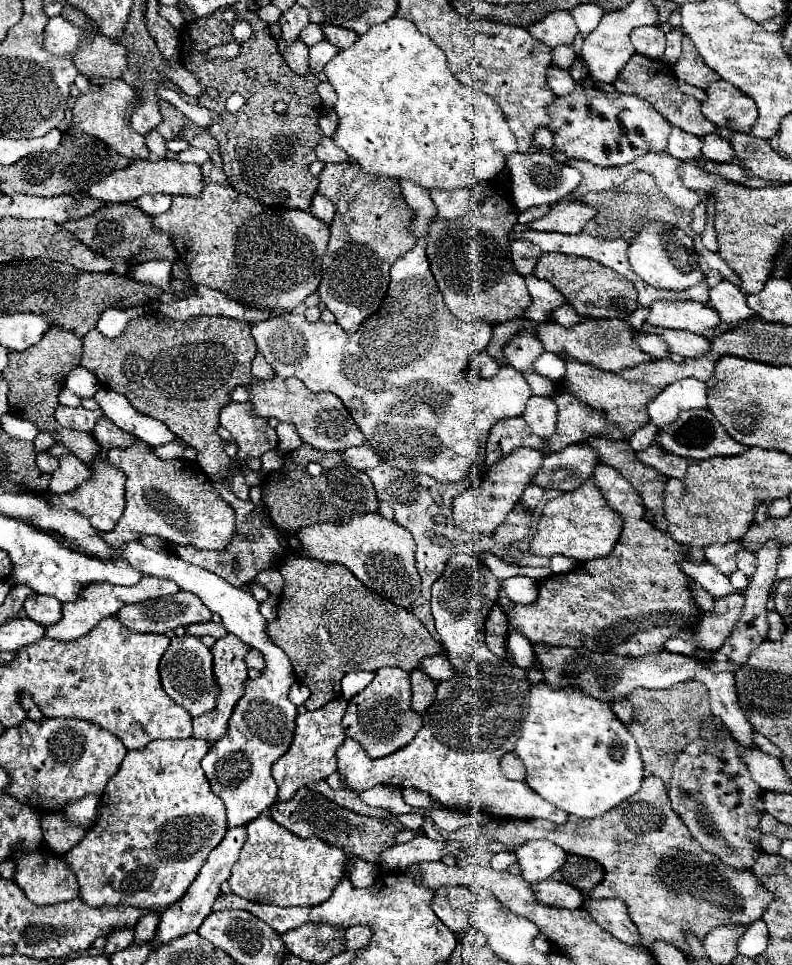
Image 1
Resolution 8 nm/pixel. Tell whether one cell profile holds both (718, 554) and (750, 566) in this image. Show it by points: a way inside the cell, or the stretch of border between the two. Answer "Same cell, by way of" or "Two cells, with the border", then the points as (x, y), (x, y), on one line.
Two cells, with the border (737, 570), (736, 555), (741, 551), (742, 548)

